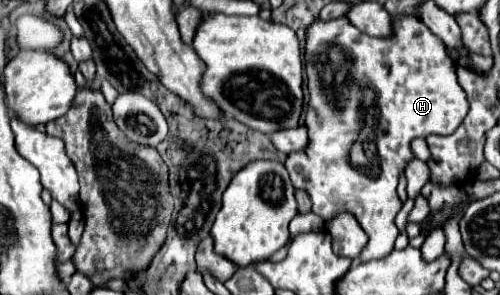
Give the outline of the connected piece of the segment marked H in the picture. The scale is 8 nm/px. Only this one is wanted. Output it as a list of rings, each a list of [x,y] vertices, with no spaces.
[[[344,17],[326,23],[314,21],[308,27],[304,43],[304,69],[310,93],[306,111],[308,145],[302,151],[290,153],[284,161],[294,189],[308,193],[312,213],[322,219],[334,219],[340,213],[352,213],[356,217],[368,235],[368,245],[360,261],[382,259],[394,249],[398,237],[394,217],[402,209],[396,187],[406,165],[414,159],[410,143],[428,135],[452,135],[468,113],[468,99],[458,83],[456,63],[448,57],[444,43],[416,17],[396,17],[392,27],[394,37],[390,39],[370,37]]]

